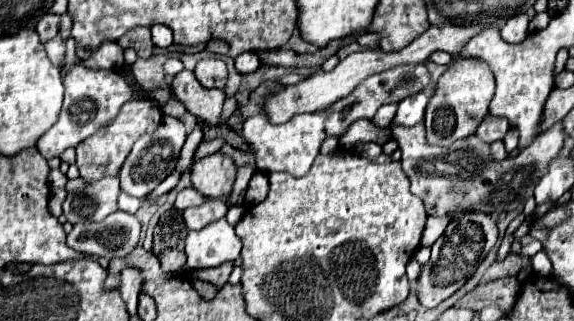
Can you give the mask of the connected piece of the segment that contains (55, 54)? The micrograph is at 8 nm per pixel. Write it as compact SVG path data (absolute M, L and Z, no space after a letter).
M57 35L55 39L51 39L51 41L47 41L47 43L45 43L45 51L47 51L47 55L49 55L51 63L53 63L55 67L63 69L63 57L65 57L65 43L61 41L61 37L59 37L59 35Z

